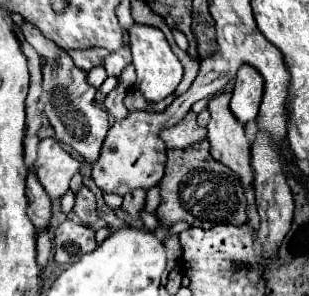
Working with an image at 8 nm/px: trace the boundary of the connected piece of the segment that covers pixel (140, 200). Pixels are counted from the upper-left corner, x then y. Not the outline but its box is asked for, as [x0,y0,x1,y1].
[123,190,147,218]

